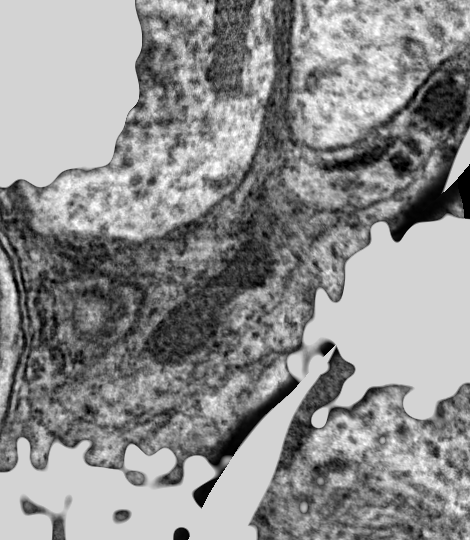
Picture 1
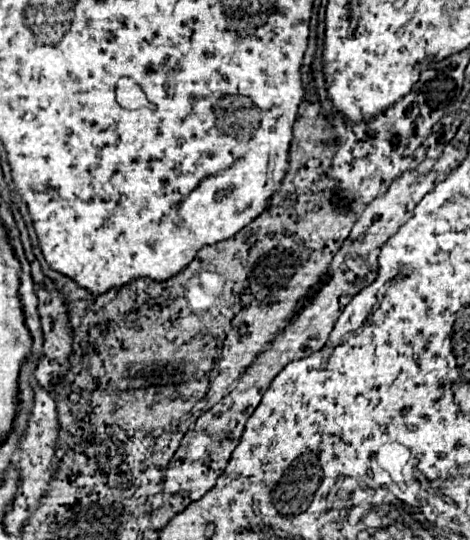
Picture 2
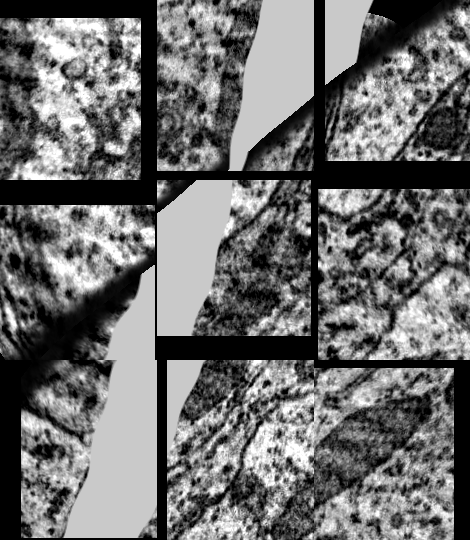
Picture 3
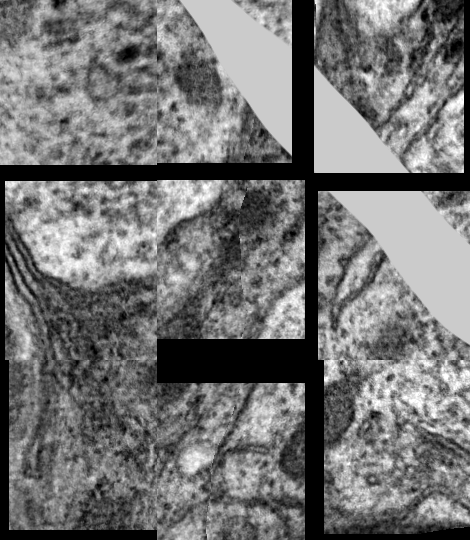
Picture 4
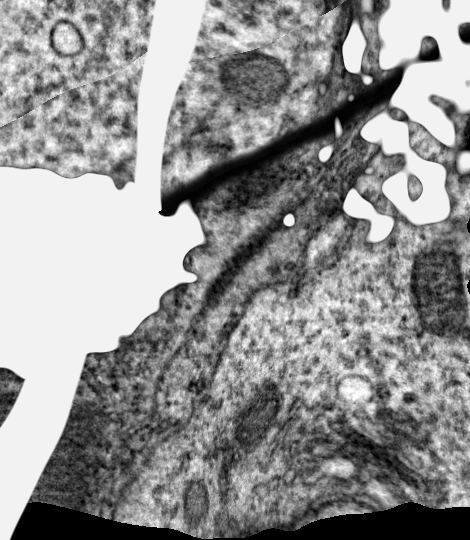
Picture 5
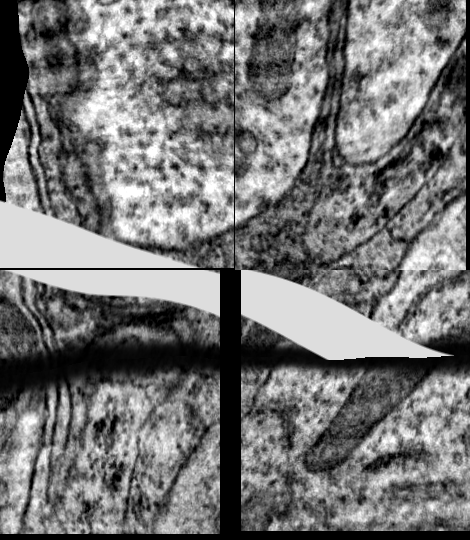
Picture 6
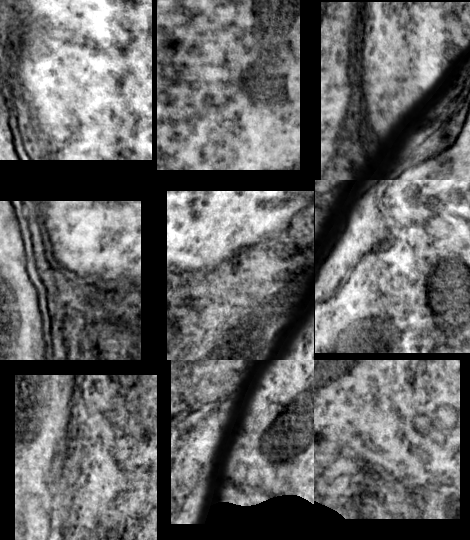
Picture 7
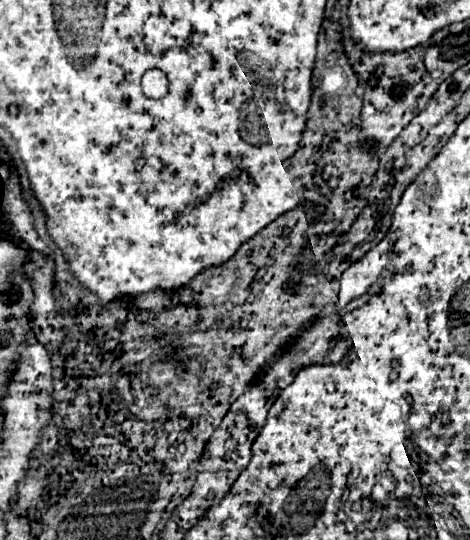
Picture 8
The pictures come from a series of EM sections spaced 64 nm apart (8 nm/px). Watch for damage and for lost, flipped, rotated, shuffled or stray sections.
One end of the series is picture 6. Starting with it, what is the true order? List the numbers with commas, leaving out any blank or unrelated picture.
6, 3, 1, 7, 4, 2, 5, 8

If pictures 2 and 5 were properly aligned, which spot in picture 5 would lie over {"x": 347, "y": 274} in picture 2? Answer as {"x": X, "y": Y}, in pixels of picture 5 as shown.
{"x": 318, "y": 200}

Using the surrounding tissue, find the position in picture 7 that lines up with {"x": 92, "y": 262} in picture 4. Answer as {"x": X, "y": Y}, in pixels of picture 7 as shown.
{"x": 114, "y": 259}

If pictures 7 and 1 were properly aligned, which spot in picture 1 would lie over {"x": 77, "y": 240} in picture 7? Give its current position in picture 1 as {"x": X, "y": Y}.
{"x": 45, "y": 207}

